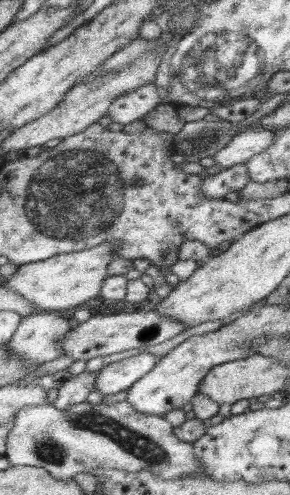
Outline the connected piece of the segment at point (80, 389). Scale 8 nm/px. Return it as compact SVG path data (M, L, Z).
M83 372L73 375L58 388L59 395L51 404L56 406L57 410L61 410L63 414L71 412L74 404L87 401L89 394L95 389L95 377L97 376L98 372L89 374Z

